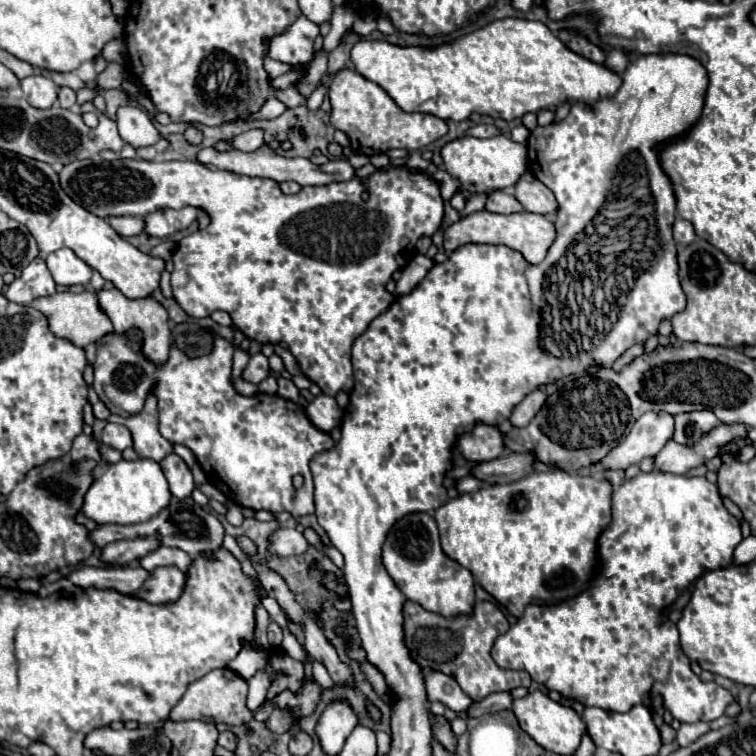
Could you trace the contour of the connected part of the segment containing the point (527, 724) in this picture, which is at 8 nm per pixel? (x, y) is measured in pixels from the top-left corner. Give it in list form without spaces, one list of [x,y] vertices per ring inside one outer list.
[[[532,691],[522,699],[514,699],[512,701],[512,711],[514,711],[522,731],[526,731],[546,751],[554,751],[558,755],[574,755],[576,749],[580,747],[582,735],[586,733],[586,725],[574,709],[562,707],[560,703],[552,701],[542,691]]]

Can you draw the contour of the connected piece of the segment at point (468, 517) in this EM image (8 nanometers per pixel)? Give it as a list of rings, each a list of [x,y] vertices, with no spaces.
[[[534,471],[526,479],[486,485],[476,493],[464,493],[436,509],[434,519],[440,529],[442,551],[470,569],[476,583],[490,593],[497,604],[520,618],[528,603],[560,603],[590,587],[590,577],[598,565],[596,541],[610,523],[612,485],[600,475],[570,475],[566,471]]]

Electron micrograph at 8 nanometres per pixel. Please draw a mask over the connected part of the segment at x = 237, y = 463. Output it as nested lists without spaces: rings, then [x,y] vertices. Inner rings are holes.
[[[130,329],[124,335],[110,333],[98,345],[92,387],[98,393],[98,397],[110,407],[112,413],[118,413],[122,417],[140,413],[148,391],[154,389],[158,400],[160,432],[163,437],[170,443],[180,443],[180,445],[186,445],[188,449],[192,449],[200,467],[204,469],[208,481],[212,485],[216,485],[226,497],[236,499],[238,505],[254,509],[254,511],[258,511],[258,509],[268,509],[272,513],[290,511],[294,517],[302,517],[302,515],[316,511],[314,481],[310,475],[310,459],[314,459],[314,455],[334,447],[334,441],[326,431],[320,431],[318,427],[314,427],[308,421],[302,407],[294,405],[288,399],[282,399],[280,395],[256,393],[254,397],[244,397],[244,395],[236,393],[230,383],[234,347],[222,337],[216,337],[214,351],[200,359],[188,359],[182,351],[172,347],[170,359],[162,367],[154,367],[140,353],[140,343],[142,343],[140,339],[142,339],[140,331]],[[294,475],[304,477],[304,485],[300,489],[296,489],[296,493],[294,493],[294,485],[292,485]]]

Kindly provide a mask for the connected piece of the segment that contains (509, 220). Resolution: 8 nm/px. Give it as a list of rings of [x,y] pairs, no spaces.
[[[478,211],[478,213],[468,215],[466,219],[460,219],[458,223],[454,223],[452,227],[444,231],[444,247],[448,253],[468,243],[492,243],[492,245],[506,245],[510,249],[520,251],[528,263],[540,263],[546,257],[546,251],[550,249],[554,239],[556,239],[554,223],[544,215],[536,215],[528,211],[512,213],[512,215]]]

